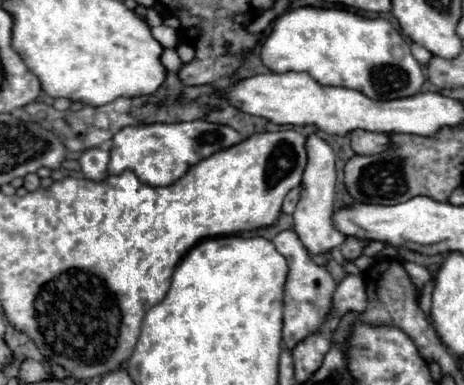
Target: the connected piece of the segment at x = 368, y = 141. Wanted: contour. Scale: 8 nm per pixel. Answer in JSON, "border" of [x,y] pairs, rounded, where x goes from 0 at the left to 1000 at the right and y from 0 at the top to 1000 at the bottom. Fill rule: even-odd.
{"border":[[[763,338],[750,353],[754,353],[759,390],[767,400],[815,400],[815,395],[832,390],[832,364],[836,364],[832,348],[789,343],[789,338]]]}

